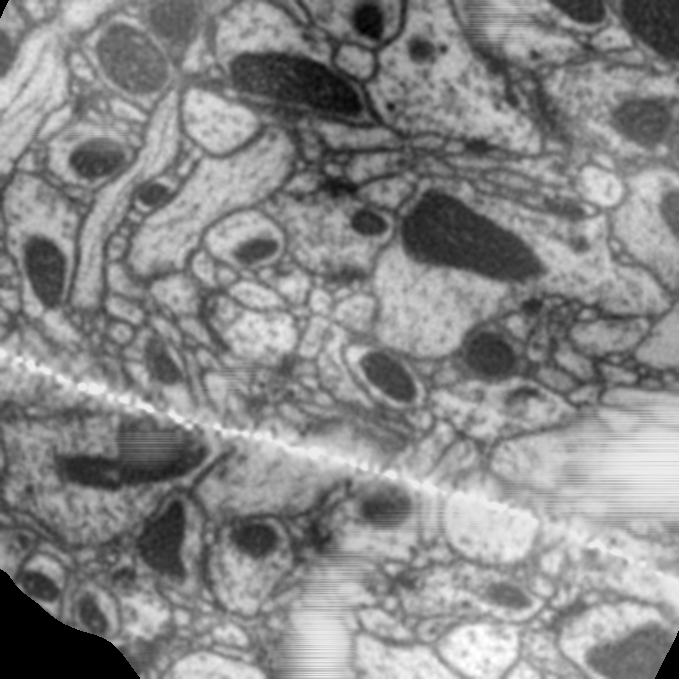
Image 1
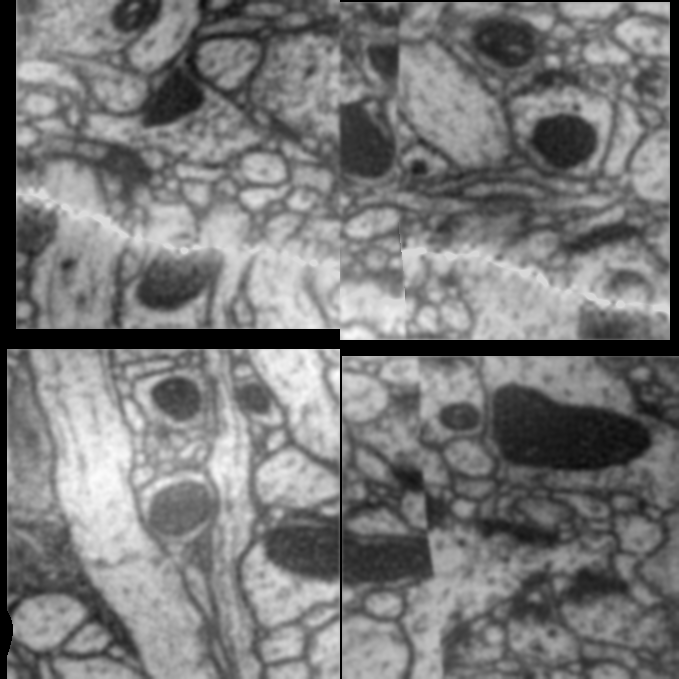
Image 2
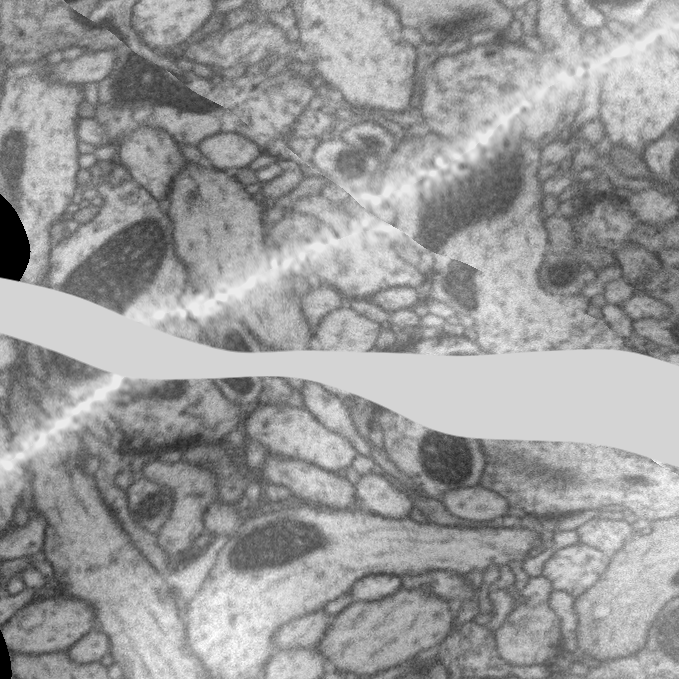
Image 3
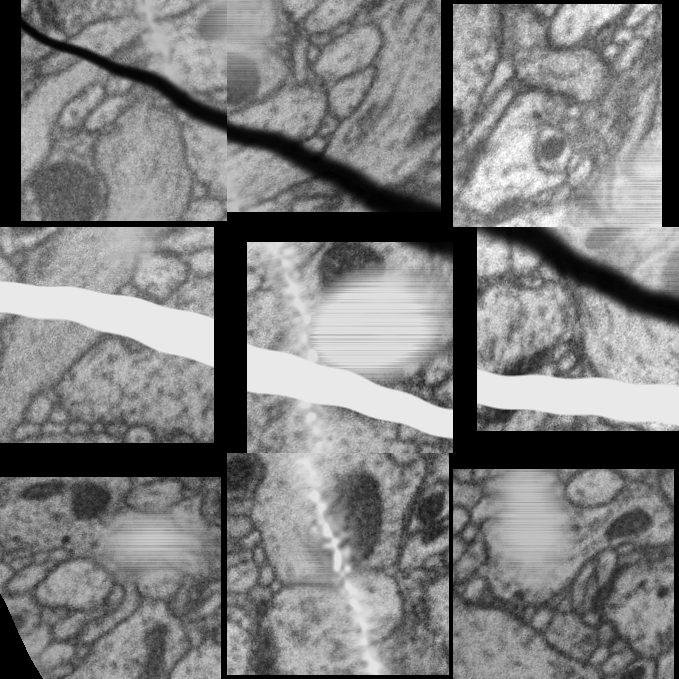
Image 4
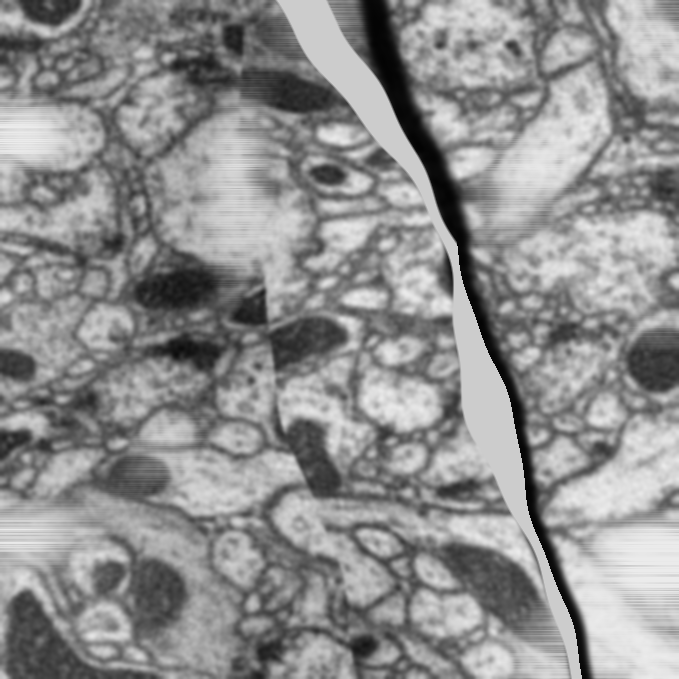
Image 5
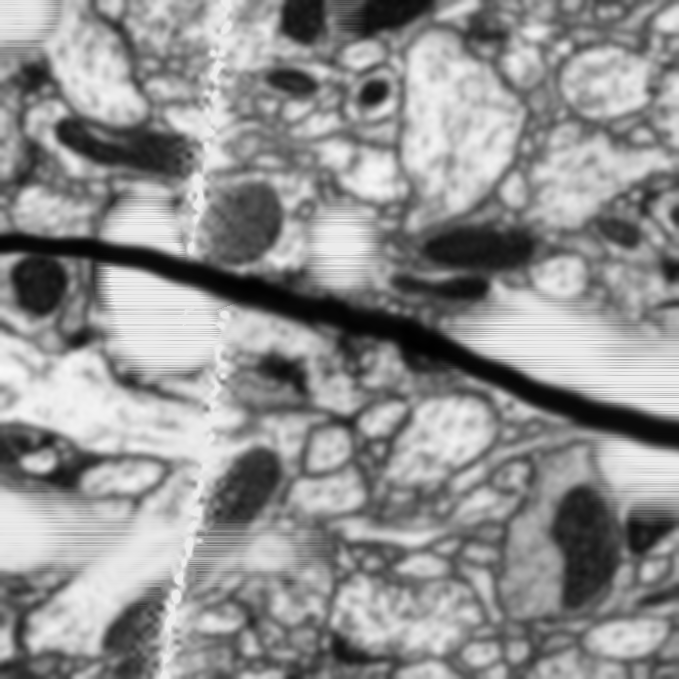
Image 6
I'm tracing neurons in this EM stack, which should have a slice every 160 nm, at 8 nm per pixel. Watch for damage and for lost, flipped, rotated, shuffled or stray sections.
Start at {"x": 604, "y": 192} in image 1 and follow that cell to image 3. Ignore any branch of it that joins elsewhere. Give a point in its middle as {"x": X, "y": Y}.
{"x": 604, "y": 535}

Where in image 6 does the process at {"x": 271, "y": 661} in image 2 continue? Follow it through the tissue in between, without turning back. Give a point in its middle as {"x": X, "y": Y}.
{"x": 328, "y": 448}

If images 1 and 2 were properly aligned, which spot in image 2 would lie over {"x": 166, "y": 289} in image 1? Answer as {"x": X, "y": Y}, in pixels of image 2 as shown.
{"x": 310, "y": 288}

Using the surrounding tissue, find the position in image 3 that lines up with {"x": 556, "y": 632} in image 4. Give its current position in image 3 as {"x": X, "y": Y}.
{"x": 283, "y": 16}

